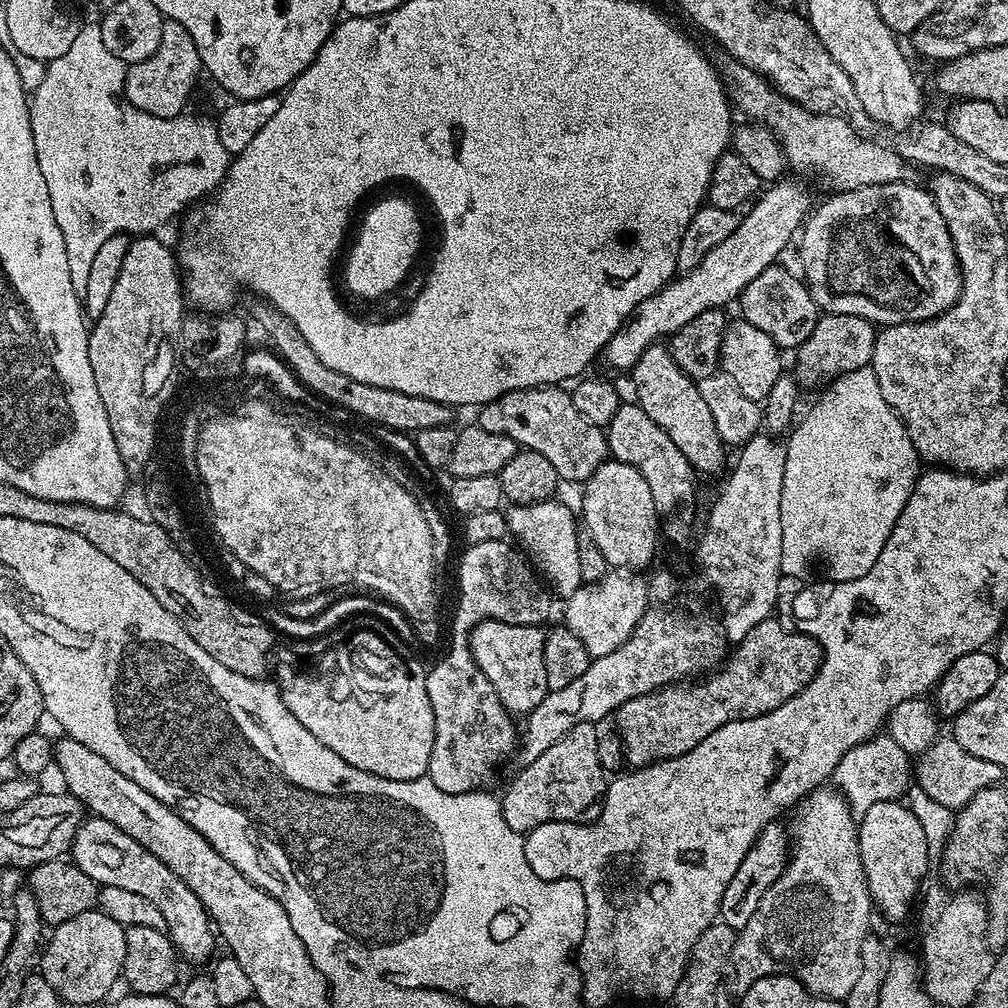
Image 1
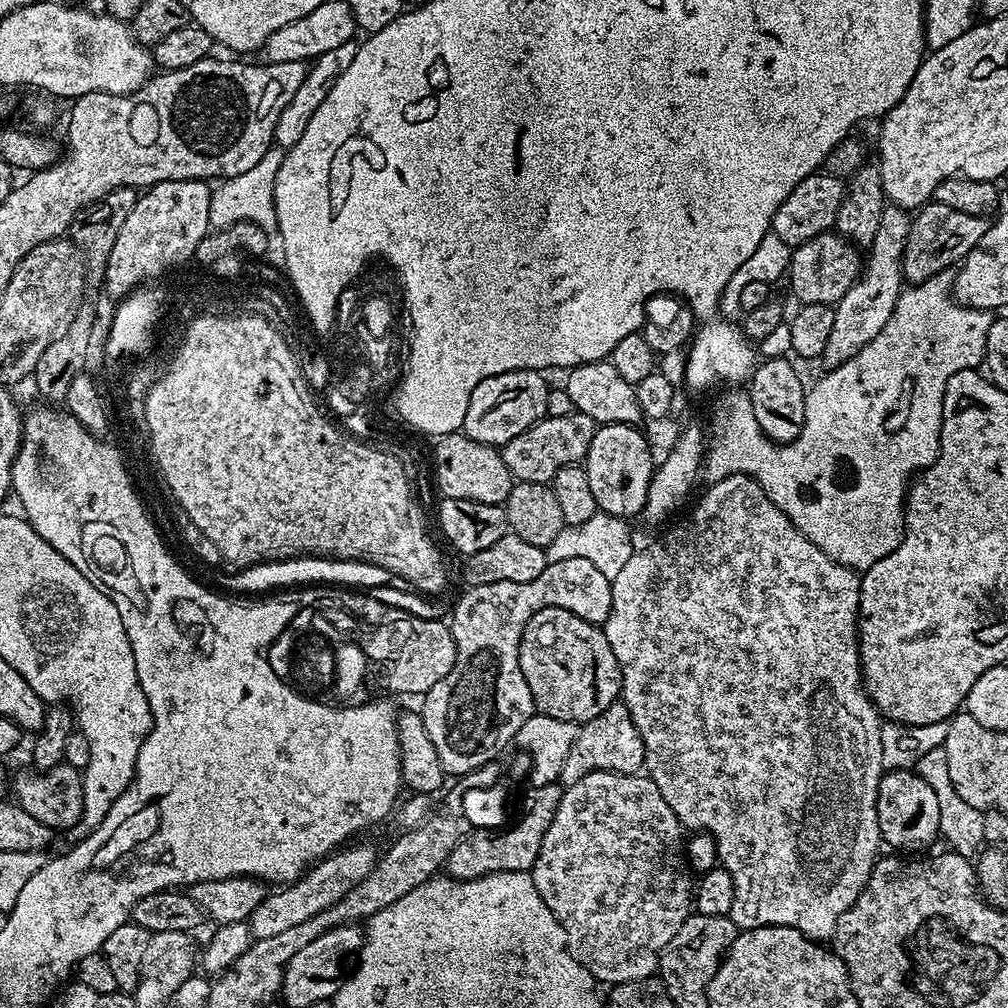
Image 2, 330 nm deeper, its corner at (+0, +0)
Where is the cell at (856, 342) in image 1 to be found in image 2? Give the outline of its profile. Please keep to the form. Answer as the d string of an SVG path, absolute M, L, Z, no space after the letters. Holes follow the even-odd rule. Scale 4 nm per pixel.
M929 202L912 216L910 234L906 238L904 251L904 279L909 285L921 284L934 274L955 269L982 242L982 234L986 234L989 221L982 216L962 214L962 210L950 210L950 206L942 206Z

